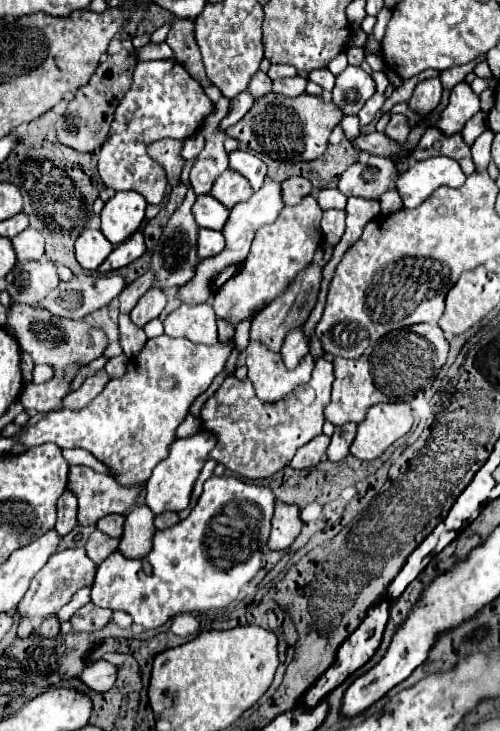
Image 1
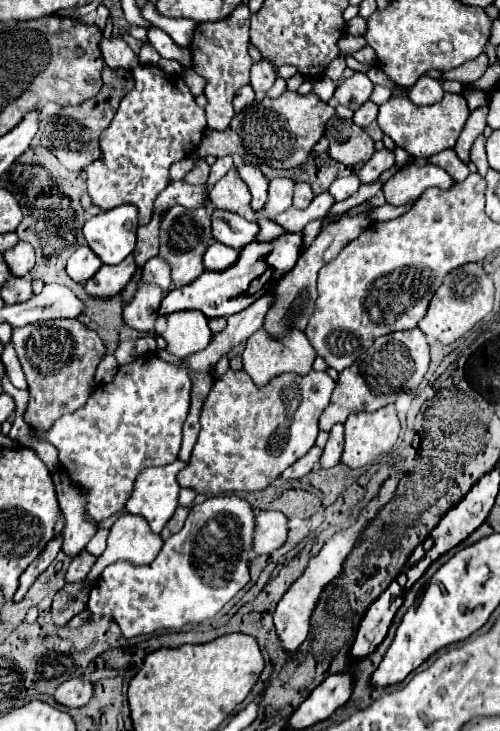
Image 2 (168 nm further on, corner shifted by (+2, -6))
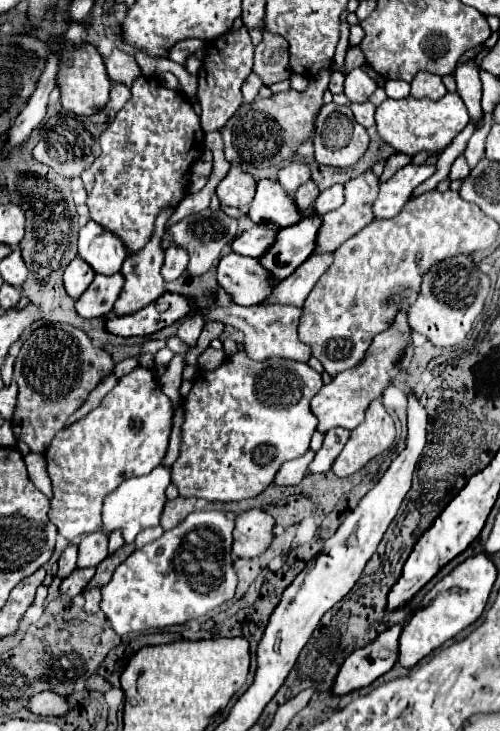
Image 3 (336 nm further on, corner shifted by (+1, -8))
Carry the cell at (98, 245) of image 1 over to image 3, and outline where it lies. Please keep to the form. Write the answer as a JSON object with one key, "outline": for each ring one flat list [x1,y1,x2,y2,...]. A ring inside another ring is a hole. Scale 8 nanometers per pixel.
{"outline":[[75,257,67,267,65,267,65,289,71,297,81,297,81,293,91,285,95,273,93,269,89,269,89,263,81,261,79,257]]}

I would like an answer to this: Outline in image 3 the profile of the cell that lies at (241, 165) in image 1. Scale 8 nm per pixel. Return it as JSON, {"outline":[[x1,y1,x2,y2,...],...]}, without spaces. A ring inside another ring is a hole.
{"outline":[[261,179,257,181,257,193,249,207,249,217,253,223,277,223,279,227,289,227,299,221,299,211,295,201,281,189,277,181]]}

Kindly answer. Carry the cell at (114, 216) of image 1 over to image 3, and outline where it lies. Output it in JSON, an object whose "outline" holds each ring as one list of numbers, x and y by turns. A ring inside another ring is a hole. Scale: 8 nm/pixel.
{"outline":[[87,221,87,225,79,229,79,257,87,261,95,273,117,273,127,255,125,243,115,233,109,233,109,229,103,229,93,221]]}

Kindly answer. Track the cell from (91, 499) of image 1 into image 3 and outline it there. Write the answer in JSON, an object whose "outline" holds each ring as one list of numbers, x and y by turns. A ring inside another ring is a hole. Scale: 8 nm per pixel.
{"outline":[[69,545,63,555,59,557,59,569,57,569,57,577,67,577,73,573,73,569,77,567,77,545]]}

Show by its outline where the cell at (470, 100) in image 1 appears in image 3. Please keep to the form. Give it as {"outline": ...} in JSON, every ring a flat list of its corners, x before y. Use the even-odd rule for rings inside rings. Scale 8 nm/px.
{"outline":[[447,93,439,101,415,99,415,97,385,99,377,107,375,121,377,121,377,133,381,135,381,139,385,143,393,145,395,151,401,151,401,153,413,157,421,151,441,153,447,145,451,145,453,137,463,131,463,127,469,121,469,115,467,115,467,107,459,95]]}

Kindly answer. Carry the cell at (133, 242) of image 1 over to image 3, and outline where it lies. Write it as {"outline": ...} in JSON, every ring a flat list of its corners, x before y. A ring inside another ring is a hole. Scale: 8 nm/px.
{"outline":[[115,273,115,275,95,275,93,283,87,287,87,291,83,293,81,299,77,299,77,313,85,319,93,319,93,317,101,317,113,311,113,305,123,289,123,275]]}

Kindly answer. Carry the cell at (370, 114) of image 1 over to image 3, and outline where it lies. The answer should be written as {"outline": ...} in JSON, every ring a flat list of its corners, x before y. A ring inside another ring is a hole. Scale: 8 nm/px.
{"outline":[[355,103,351,105,351,111,355,115,355,121,361,123,363,127,375,125,375,105,373,103]]}

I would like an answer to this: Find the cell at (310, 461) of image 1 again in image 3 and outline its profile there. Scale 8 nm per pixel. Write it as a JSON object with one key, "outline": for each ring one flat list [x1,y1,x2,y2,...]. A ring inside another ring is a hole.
{"outline":[[309,449,303,457,297,457,297,459,293,459,293,461,287,461,287,463,279,469,279,473,275,475,275,483,277,483,277,485,297,485,297,483,301,483,301,479,305,477,307,467,309,467,309,463,313,461,313,457,315,457,315,451]]}

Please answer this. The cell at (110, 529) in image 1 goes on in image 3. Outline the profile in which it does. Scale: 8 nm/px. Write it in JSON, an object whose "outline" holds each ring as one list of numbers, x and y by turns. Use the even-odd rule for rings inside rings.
{"outline":[[97,531,79,541,77,567,97,567,107,557,107,535]]}

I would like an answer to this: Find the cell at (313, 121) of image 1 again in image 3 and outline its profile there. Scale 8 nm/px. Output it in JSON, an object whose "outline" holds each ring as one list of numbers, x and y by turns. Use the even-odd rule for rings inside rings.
{"outline":[[323,69,317,77,309,81,309,87,305,91,291,89,271,95,269,99,255,99,251,103,243,103,241,109,237,109,235,117,231,117,221,131,225,143,225,159,229,163,251,163,259,169,293,161,299,145,313,137,315,119,323,105,323,93,327,85,329,69]]}

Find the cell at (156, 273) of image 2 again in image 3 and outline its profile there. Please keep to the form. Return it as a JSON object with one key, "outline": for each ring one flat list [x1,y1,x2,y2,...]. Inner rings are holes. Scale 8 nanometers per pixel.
{"outline":[[171,243,165,251,165,261,163,261,163,267,161,267,161,275,165,281,175,281,187,267,187,251,177,247,175,243]]}

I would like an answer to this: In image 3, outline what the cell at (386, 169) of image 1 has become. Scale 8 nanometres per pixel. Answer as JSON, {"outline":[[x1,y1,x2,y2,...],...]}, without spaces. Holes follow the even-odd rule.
{"outline":[[333,185,325,191,321,191,321,195,315,201,315,211,319,215,325,215,337,207,341,207,345,203,345,185]]}

